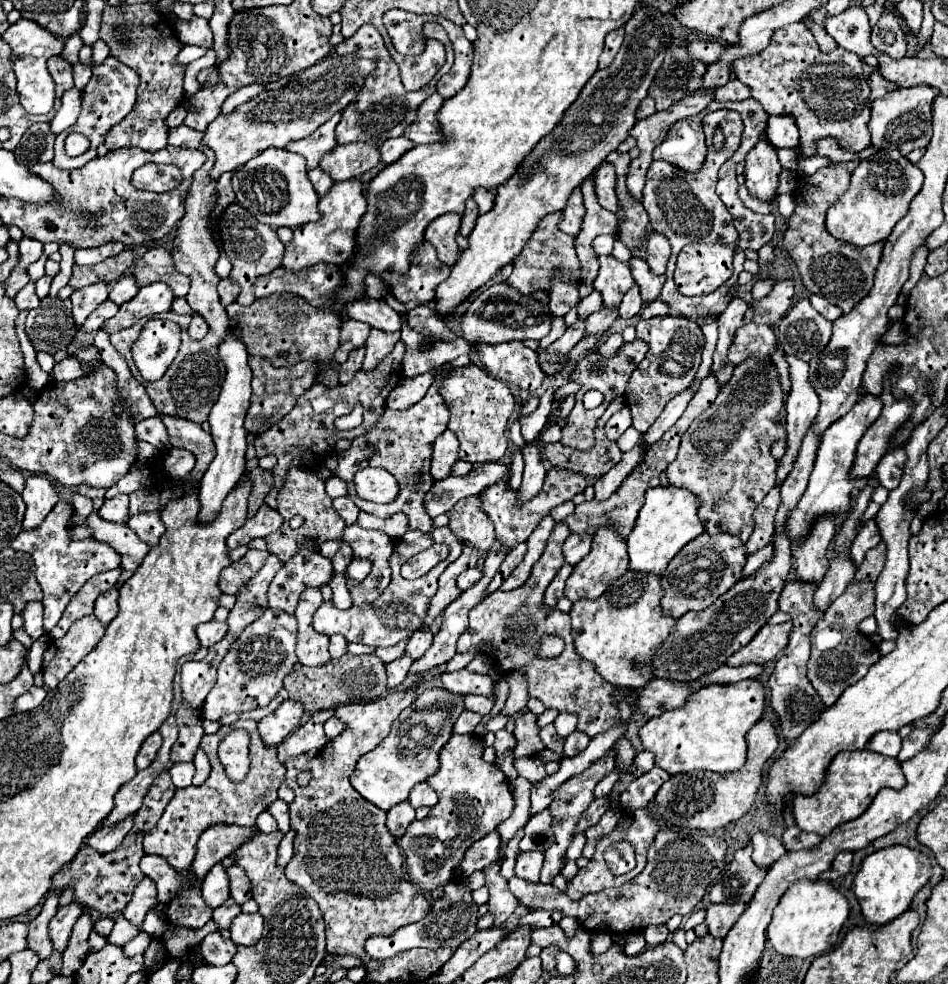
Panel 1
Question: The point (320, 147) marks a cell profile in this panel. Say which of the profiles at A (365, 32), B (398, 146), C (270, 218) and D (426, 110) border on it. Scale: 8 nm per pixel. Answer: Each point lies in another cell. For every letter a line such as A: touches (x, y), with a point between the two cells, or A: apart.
A: touches (336, 126)
B: apart
C: touches (299, 154)
D: apart

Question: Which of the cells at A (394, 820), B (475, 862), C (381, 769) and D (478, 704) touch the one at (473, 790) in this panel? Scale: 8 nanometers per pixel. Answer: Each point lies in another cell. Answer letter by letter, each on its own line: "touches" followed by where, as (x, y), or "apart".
A: touches (406, 830)
B: touches (469, 848)
C: touches (438, 756)
D: apart

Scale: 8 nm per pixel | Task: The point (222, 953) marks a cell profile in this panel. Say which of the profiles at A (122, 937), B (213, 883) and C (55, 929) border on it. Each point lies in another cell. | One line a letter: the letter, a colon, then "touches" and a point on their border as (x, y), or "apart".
A: apart
B: apart
C: apart

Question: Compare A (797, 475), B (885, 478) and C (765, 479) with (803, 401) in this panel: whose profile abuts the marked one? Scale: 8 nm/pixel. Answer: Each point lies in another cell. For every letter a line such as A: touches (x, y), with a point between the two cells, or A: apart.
A: touches (795, 455)
B: apart
C: touches (776, 472)

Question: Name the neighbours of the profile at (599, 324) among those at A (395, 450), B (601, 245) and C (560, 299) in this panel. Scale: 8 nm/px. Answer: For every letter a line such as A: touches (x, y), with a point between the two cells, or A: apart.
A: apart
B: apart
C: apart

